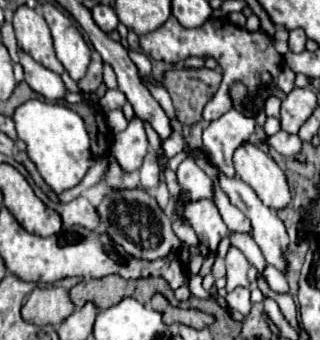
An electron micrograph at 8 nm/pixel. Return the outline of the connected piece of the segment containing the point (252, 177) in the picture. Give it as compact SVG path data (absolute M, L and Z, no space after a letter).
M240 145L234 153L236 175L248 183L258 199L272 209L286 209L292 201L288 179L280 165L256 145Z

